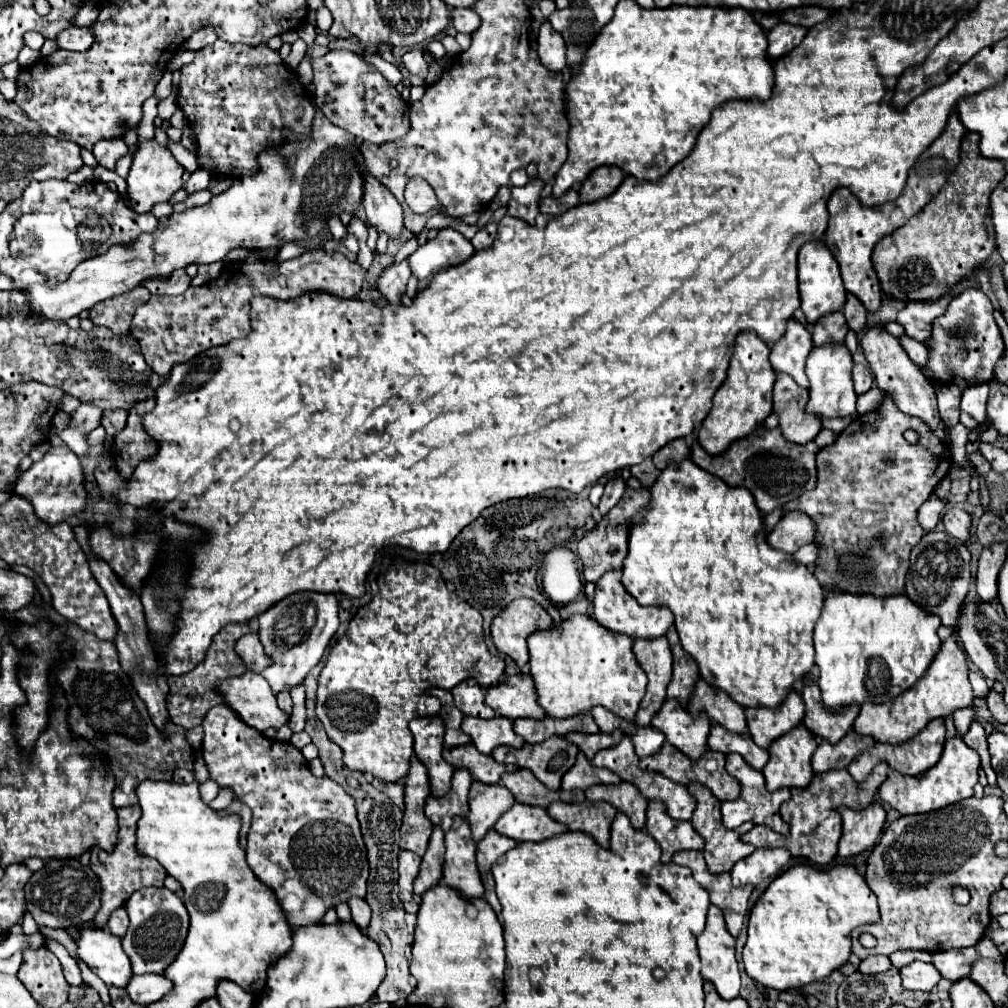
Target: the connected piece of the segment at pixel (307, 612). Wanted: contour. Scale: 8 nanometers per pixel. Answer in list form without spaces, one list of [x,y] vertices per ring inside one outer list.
[[[293,593],[259,615],[259,639],[265,647],[265,655],[271,659],[271,665],[261,675],[269,681],[273,695],[285,689],[291,691],[303,683],[307,673],[321,661],[337,627],[337,599],[331,593]]]

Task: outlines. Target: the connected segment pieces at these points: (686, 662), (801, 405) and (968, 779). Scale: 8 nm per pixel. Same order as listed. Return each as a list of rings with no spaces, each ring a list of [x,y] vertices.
[[[675,625],[667,631],[671,651],[673,651],[673,679],[667,687],[667,697],[679,699],[681,705],[687,705],[687,699],[691,697],[691,691],[695,687],[695,681],[699,679],[699,669],[689,653],[679,645],[679,637],[675,631]]]
[[[779,373],[773,389],[773,413],[779,415],[779,427],[787,441],[809,443],[821,431],[821,419],[805,411],[809,401],[807,389],[799,387],[789,375]]]
[[[955,735],[945,741],[941,759],[937,761],[935,767],[927,769],[927,773],[911,777],[911,775],[901,775],[897,771],[889,771],[887,779],[879,787],[879,797],[885,803],[889,803],[893,809],[897,809],[901,815],[927,813],[927,811],[941,809],[941,807],[947,807],[951,803],[971,797],[973,785],[979,779],[977,771],[979,771],[979,755],[959,735]]]

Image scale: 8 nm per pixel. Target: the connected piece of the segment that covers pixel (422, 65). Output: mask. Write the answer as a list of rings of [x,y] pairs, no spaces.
[[[409,49],[403,55],[403,65],[407,67],[407,71],[411,75],[417,75],[421,79],[427,77],[427,63],[425,63],[425,57],[423,57],[423,51],[421,49]]]

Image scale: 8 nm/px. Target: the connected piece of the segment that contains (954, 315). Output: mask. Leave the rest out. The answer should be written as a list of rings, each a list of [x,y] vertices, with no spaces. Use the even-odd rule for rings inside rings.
[[[965,289],[951,301],[947,315],[935,321],[931,341],[927,343],[929,361],[927,373],[945,383],[955,383],[961,389],[979,383],[989,383],[995,373],[995,363],[1003,355],[1003,339],[993,319],[993,305],[981,289]]]

